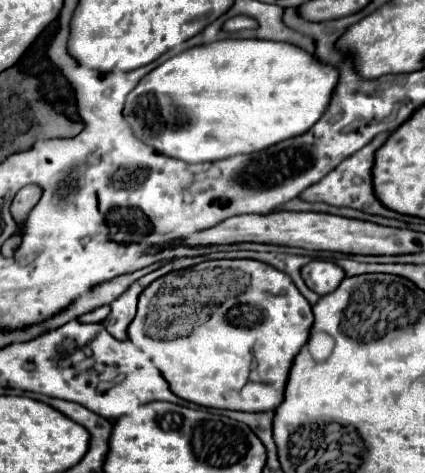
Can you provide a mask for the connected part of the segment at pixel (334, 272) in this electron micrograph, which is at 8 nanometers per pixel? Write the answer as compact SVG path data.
M314 259L306 267L302 267L304 283L308 287L312 287L312 291L316 291L318 295L326 295L326 293L334 291L344 277L346 277L344 271L332 261Z

